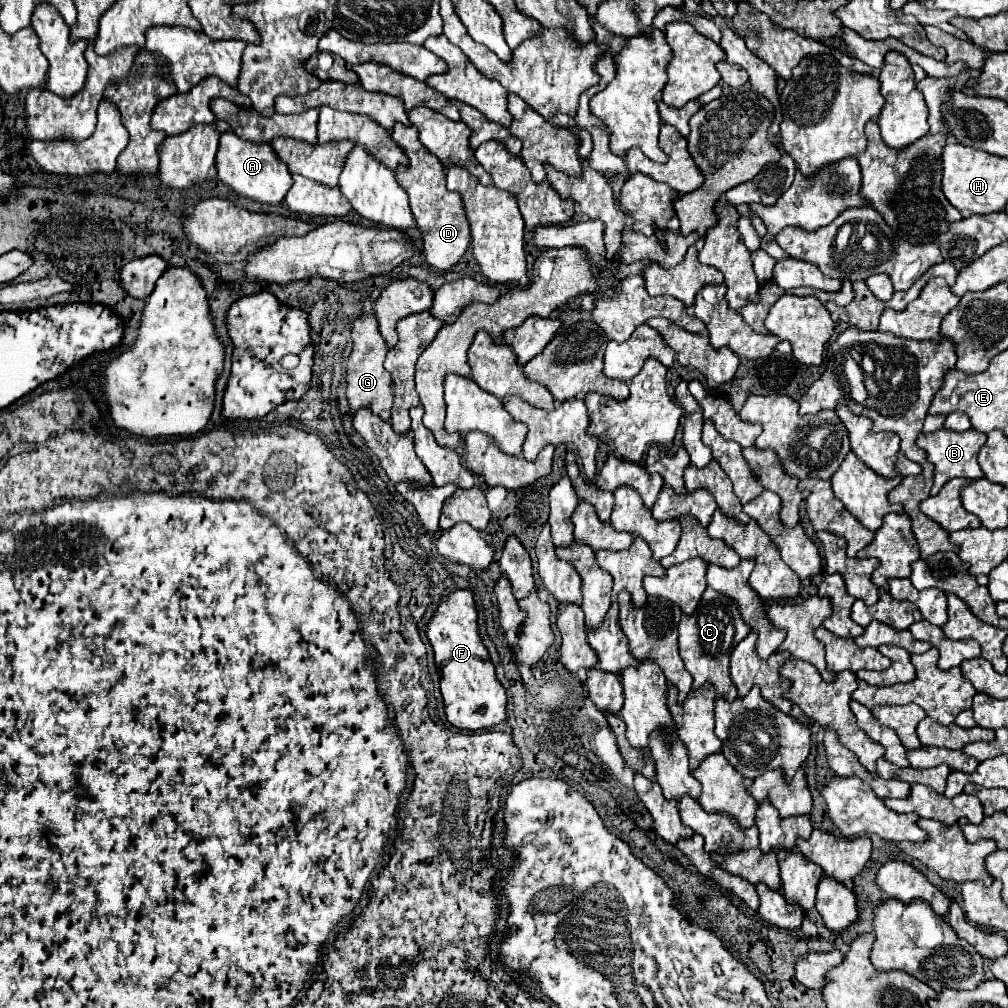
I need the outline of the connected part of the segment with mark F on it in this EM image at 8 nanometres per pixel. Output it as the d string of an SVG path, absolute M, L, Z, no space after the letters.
M455 590L445 596L427 626L427 638L441 670L441 694L447 720L461 730L483 730L505 720L507 694L495 676L495 664L479 636L477 606L471 590Z

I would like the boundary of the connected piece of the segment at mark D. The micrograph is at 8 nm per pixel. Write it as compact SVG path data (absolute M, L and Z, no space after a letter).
M395 124L391 130L391 136L405 150L409 158L409 164L401 166L395 174L399 184L409 192L409 204L411 204L413 216L417 220L417 226L423 232L425 260L429 262L429 266L437 270L449 270L461 260L461 256L465 254L471 242L469 222L465 220L465 208L461 204L461 196L447 190L445 168L429 150L425 150L423 144L419 144L417 128Z

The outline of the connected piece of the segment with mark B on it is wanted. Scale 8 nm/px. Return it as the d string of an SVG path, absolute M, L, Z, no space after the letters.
M939 428L937 432L931 432L931 434L919 434L917 446L927 452L929 462L935 466L931 494L937 494L941 490L941 486L945 484L945 480L951 480L951 478L967 478L967 480L983 478L983 470L981 470L981 466L977 462L977 454L979 454L981 446L985 444L985 440L987 440L987 434L981 434L981 432L973 430L973 428L965 430L965 432Z

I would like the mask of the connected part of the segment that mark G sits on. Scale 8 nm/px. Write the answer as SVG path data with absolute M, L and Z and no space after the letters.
M367 314L367 316L359 316L353 322L353 352L347 360L347 398L349 398L349 406L351 412L369 406L377 416L381 416L383 420L391 418L391 404L393 404L393 380L389 376L389 372L383 368L385 362L385 354L389 352L385 338L379 332L379 324L375 320L375 314Z

